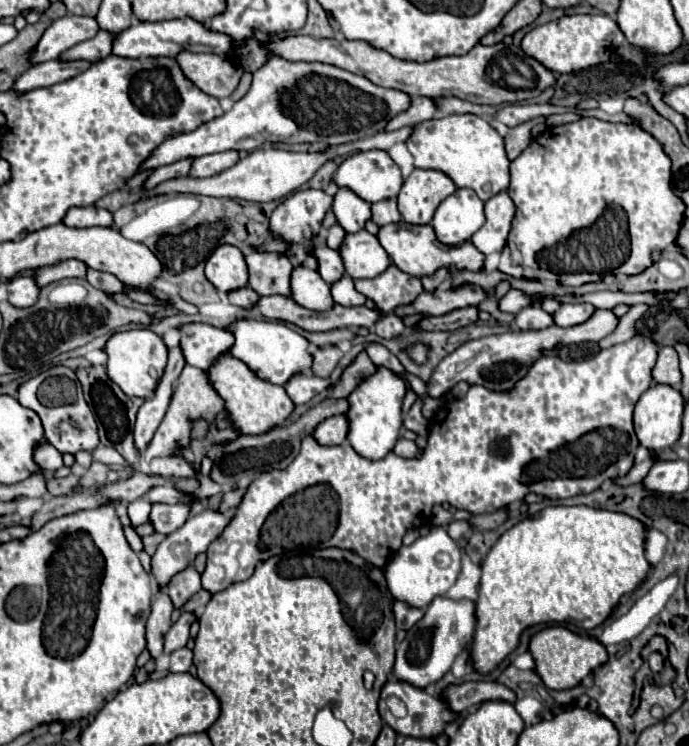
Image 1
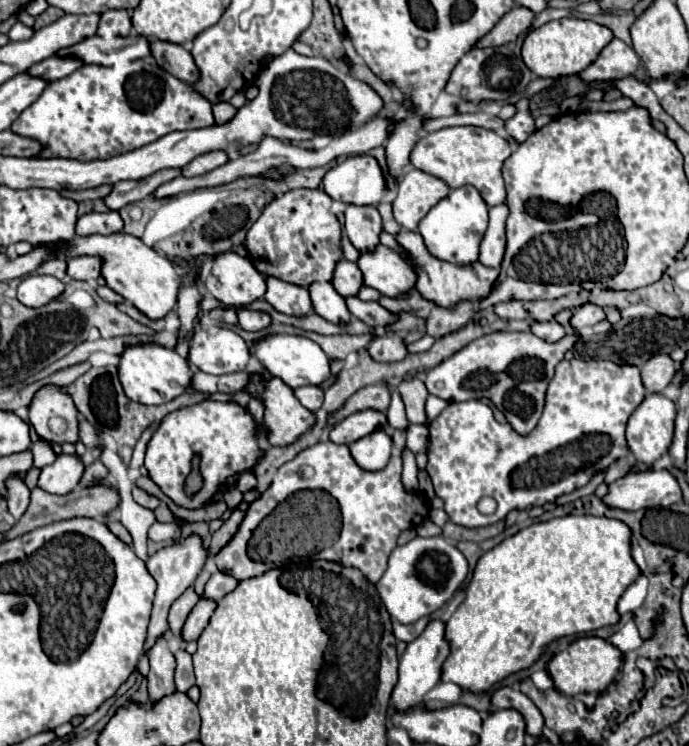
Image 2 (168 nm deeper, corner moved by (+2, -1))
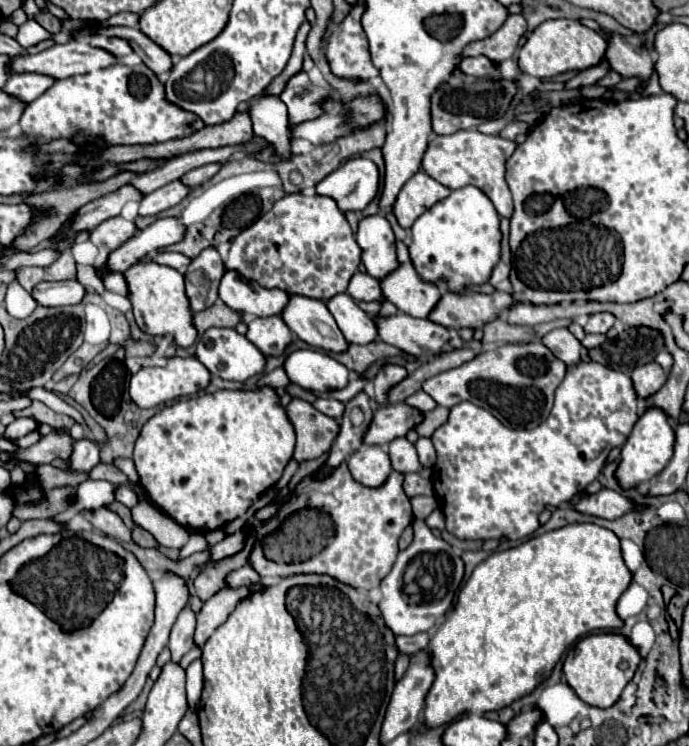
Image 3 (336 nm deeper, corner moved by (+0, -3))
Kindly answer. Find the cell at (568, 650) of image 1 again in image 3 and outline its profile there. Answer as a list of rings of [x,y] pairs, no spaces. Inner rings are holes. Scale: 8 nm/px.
[[[591,634],[581,638],[565,656],[563,662],[563,674],[567,684],[575,690],[575,694],[597,708],[609,708],[613,706],[627,682],[633,678],[637,666],[641,662],[641,656],[637,648],[629,644],[629,640],[621,634]]]

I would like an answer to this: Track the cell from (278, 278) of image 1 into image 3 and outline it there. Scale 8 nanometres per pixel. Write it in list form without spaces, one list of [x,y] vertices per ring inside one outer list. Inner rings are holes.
[[[291,294],[281,318],[295,336],[311,346],[331,352],[347,350],[347,342],[323,300]]]

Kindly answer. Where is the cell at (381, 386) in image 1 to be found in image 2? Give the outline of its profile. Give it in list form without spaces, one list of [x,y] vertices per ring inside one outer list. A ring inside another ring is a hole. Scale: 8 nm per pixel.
[[[383,428],[375,430],[371,436],[365,436],[349,446],[355,464],[363,470],[369,470],[369,472],[383,470],[387,466],[389,456],[391,456],[391,448],[393,448],[391,438]]]

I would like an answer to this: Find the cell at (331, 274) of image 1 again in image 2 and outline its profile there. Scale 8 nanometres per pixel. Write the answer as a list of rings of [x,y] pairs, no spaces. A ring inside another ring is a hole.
[[[341,260],[335,268],[331,284],[345,298],[347,296],[357,296],[359,288],[363,286],[363,272],[359,272],[357,264],[353,264],[349,260]]]

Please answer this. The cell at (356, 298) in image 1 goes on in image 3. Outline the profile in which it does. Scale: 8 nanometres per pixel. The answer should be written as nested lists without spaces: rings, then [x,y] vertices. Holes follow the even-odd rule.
[[[409,314],[395,316],[373,316],[377,334],[383,342],[397,346],[411,356],[433,358],[439,348],[449,340],[445,326],[435,324],[427,318],[413,318]]]

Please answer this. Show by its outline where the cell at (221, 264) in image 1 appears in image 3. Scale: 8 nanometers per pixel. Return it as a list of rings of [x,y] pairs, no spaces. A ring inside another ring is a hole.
[[[225,270],[219,284],[219,298],[235,312],[253,316],[275,316],[281,314],[289,294],[283,290],[269,290],[257,282],[245,280],[235,270]]]

